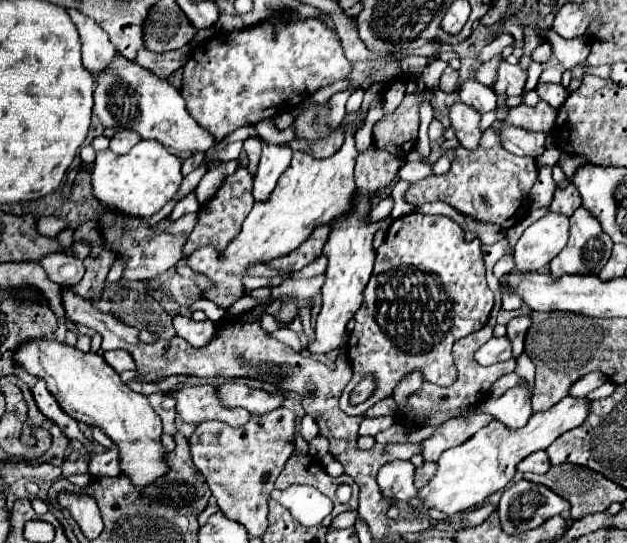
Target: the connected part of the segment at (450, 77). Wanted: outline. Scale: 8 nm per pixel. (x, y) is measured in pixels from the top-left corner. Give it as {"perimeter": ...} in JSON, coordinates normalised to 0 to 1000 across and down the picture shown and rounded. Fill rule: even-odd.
{"perimeter":[[[713,123],[710,131],[707,131],[707,138],[703,138],[700,162],[710,171],[722,171],[729,166],[732,157],[732,138],[729,138],[729,131],[726,127],[719,127],[719,123]]]}

